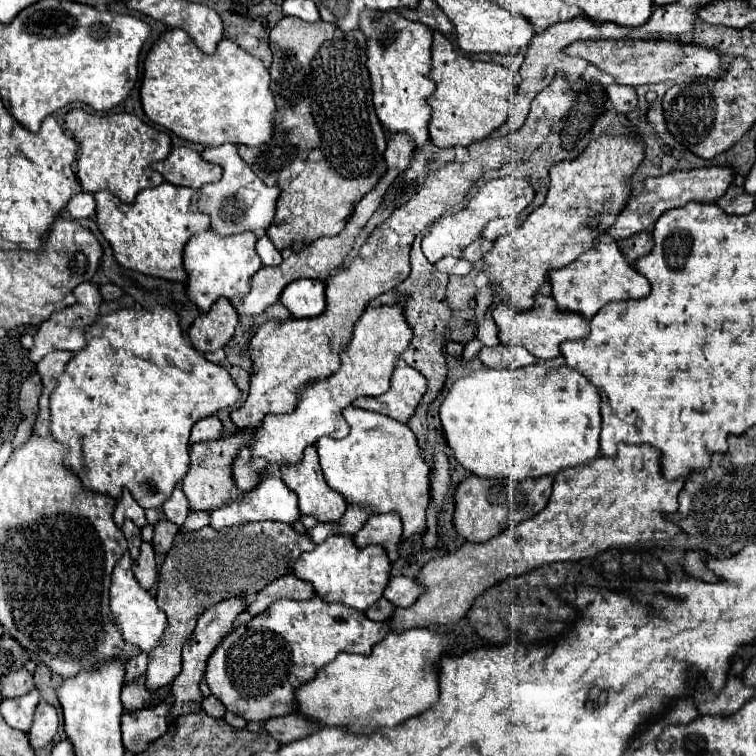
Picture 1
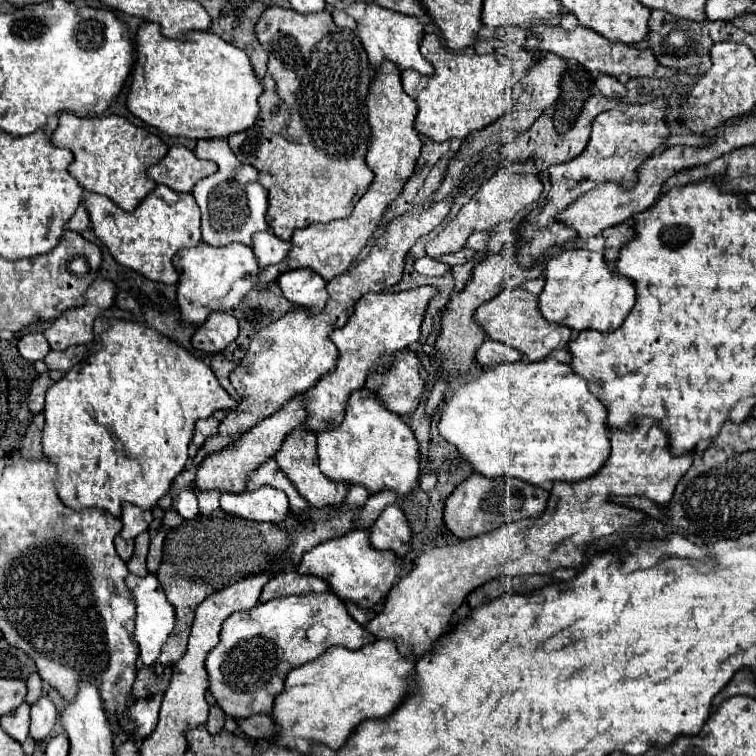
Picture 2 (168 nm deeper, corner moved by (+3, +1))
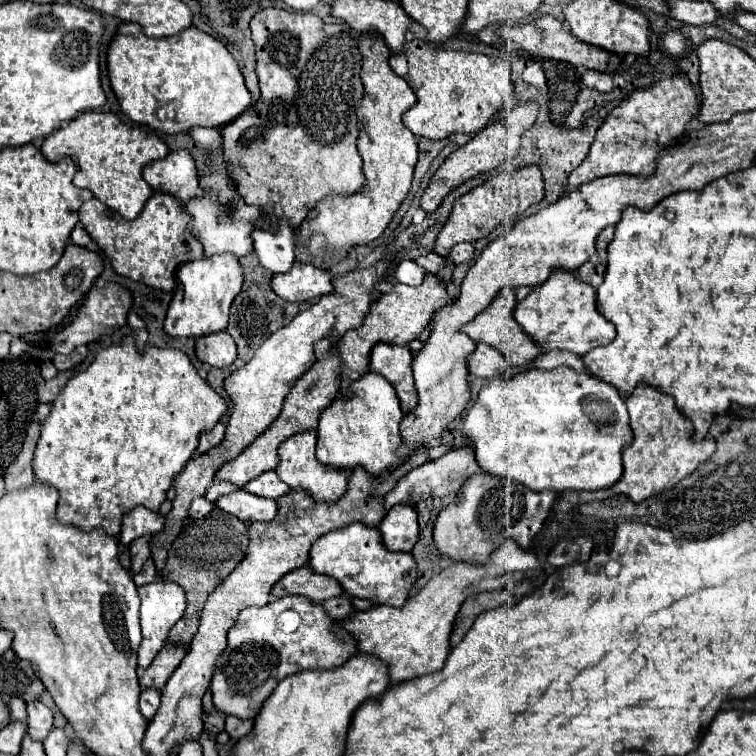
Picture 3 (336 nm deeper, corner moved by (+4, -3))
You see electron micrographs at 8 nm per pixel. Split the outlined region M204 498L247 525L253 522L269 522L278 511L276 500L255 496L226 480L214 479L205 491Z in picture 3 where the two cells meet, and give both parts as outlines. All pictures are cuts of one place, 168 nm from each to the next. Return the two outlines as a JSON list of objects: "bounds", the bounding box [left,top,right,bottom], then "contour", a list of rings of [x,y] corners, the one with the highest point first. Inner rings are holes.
[{"bounds":[204,479,240,503],"contour":[[[214,479],[214,481],[209,485],[209,489],[205,491],[204,498],[215,503],[217,499],[221,499],[221,496],[237,492],[239,489],[240,487],[232,482]]]},{"bounds":[215,488,278,525],"contour":[[[244,488],[221,496],[215,504],[216,508],[235,516],[247,525],[253,522],[269,522],[275,518],[278,511],[276,500],[255,496]]]}]

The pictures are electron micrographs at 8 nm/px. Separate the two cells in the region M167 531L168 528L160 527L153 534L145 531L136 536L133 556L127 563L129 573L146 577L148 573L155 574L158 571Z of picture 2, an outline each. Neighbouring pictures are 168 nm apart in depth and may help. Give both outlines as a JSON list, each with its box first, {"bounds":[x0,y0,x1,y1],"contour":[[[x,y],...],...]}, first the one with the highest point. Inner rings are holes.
[{"bounds":[147,527,168,574],"contour":[[[160,527],[158,531],[152,534],[147,555],[147,569],[149,573],[155,574],[160,567],[163,544],[167,536],[167,531],[168,528]]]},{"bounds":[127,531,152,577],"contour":[[[149,531],[142,532],[136,536],[133,556],[127,563],[129,573],[139,577],[146,577],[148,575],[147,555],[151,537],[152,534]]]}]

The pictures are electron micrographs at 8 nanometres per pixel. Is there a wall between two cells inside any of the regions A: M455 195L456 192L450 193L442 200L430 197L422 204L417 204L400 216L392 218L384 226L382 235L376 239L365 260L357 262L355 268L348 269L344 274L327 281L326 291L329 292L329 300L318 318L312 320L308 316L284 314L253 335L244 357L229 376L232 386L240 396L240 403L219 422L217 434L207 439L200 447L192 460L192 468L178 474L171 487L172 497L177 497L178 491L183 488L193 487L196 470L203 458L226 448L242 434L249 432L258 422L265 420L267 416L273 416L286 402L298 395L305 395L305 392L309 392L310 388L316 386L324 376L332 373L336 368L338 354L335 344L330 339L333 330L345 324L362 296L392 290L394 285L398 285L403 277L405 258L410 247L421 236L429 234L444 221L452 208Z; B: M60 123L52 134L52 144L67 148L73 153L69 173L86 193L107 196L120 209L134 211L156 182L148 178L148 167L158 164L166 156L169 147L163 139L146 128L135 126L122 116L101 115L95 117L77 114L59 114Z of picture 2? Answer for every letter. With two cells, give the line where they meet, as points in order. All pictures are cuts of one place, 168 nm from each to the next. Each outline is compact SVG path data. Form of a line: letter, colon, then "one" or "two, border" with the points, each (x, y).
A: one
B: one

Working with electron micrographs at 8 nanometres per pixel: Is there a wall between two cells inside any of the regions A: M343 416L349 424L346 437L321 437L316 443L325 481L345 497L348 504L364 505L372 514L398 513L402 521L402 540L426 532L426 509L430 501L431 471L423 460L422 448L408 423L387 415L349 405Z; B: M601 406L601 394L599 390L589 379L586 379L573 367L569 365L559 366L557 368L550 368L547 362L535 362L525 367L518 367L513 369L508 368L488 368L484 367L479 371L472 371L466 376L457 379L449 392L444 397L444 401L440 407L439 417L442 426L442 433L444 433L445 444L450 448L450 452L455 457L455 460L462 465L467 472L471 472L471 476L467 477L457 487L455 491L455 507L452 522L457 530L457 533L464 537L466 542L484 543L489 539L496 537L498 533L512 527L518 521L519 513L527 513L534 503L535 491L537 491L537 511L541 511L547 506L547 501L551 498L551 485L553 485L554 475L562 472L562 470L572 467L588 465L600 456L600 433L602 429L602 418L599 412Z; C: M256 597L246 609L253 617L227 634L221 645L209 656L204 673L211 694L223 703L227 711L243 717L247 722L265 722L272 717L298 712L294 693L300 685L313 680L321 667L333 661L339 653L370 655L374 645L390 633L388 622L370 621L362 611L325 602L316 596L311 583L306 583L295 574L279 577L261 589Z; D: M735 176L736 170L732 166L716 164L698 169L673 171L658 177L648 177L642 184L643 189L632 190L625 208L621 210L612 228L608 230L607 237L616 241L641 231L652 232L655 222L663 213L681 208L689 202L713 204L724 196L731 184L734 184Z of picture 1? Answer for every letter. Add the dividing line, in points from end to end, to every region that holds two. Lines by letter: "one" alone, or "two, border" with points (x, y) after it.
A: one
B: two, border (472, 475), (514, 479), (537, 478), (543, 475), (553, 476)
C: two, border (315, 596), (305, 599), (280, 598), (253, 616)
D: one

